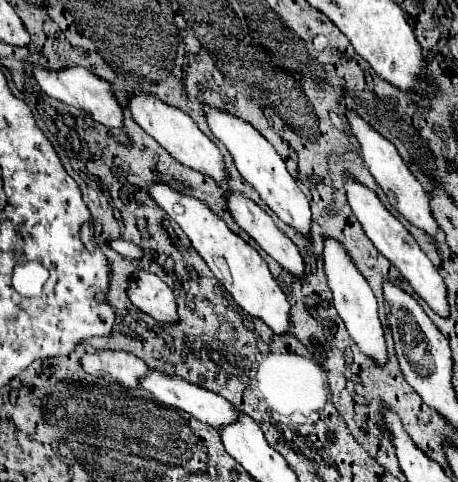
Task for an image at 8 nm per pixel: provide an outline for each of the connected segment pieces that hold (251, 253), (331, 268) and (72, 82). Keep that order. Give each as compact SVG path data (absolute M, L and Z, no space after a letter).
M150 182L148 194L186 232L192 246L198 250L198 254L204 258L204 262L210 266L222 286L232 294L234 302L250 316L264 320L274 330L274 334L284 334L290 326L290 304L278 282L272 278L268 264L262 260L258 250L254 250L246 240L242 240L234 230L230 230L226 222L206 206L206 202L184 196L182 192L166 186L164 182Z
M324 238L324 272L328 278L328 286L332 290L332 302L334 308L338 310L338 316L344 320L346 330L358 344L358 348L376 360L378 366L384 366L386 362L386 344L384 344L384 328L378 318L378 306L376 306L376 296L372 288L368 286L368 280L364 274L354 266L354 260L350 254L346 254L346 246L338 242L336 238Z
M32 68L32 74L38 82L38 86L42 88L42 92L46 92L48 96L68 104L68 106L74 106L86 114L90 114L96 122L104 124L104 126L110 126L110 128L118 128L122 126L122 108L110 88L110 84L102 78L98 78L96 74L92 74L90 70L86 68L62 68L62 70L50 70L50 68Z

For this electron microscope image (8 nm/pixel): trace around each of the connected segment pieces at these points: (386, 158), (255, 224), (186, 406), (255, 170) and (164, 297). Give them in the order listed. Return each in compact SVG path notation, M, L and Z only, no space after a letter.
M348 110L346 112L346 118L348 118L348 124L350 124L350 130L352 130L352 136L358 140L360 144L360 152L362 152L362 158L370 170L370 174L374 176L374 180L380 184L380 188L384 190L384 194L388 196L388 202L406 218L410 220L410 224L422 228L426 234L430 236L436 236L438 232L438 224L436 220L432 218L432 210L430 210L430 198L426 194L426 190L422 188L422 184L416 180L416 176L408 170L408 166L404 164L402 156L398 154L396 146L386 140L382 134L378 134L364 118L360 118L358 112L354 110Z
M230 192L226 204L238 226L246 230L278 264L296 276L304 274L304 262L296 244L274 224L270 214L240 192Z
M152 368L152 370L146 372L146 376L140 378L140 386L142 386L144 390L152 392L158 402L162 402L162 404L166 404L166 406L172 406L172 408L178 408L178 410L182 410L182 412L188 412L190 416L194 416L194 418L198 418L200 422L210 424L210 426L214 426L214 428L220 428L220 426L230 424L230 422L236 420L236 412L234 412L234 408L232 408L232 404L230 404L228 400L224 400L222 396L218 396L218 394L214 394L214 392L202 388L202 386L192 384L192 382L186 380L186 378L168 376L166 372L160 372L160 370L154 370L154 368Z
M202 104L204 116L208 118L208 126L212 130L212 134L216 136L216 140L220 140L226 150L232 154L234 164L240 172L240 176L254 186L254 190L260 194L260 198L276 212L276 216L290 224L292 228L296 228L298 232L302 232L304 236L308 236L310 230L310 204L306 194L298 188L296 180L290 176L290 172L286 170L284 160L278 156L278 152L272 148L272 144L254 128L250 126L250 122L230 114L224 108L212 108Z
M136 272L134 278L130 278L130 290L128 298L130 302L140 308L142 312L150 314L158 322L176 322L176 300L172 290L166 282L162 282L156 274L150 272Z

